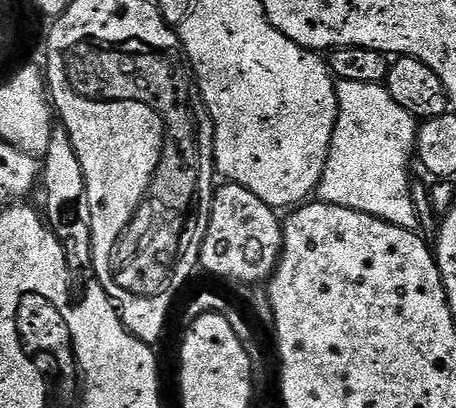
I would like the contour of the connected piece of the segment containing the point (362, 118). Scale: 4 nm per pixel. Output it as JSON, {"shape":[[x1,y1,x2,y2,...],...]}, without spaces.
{"shape":[[340,80,335,133,321,184,316,189,320,202,355,209,396,227,417,231,418,218,409,192,409,162,412,164,415,159,418,126,418,120,403,105,395,105,388,86]]}

